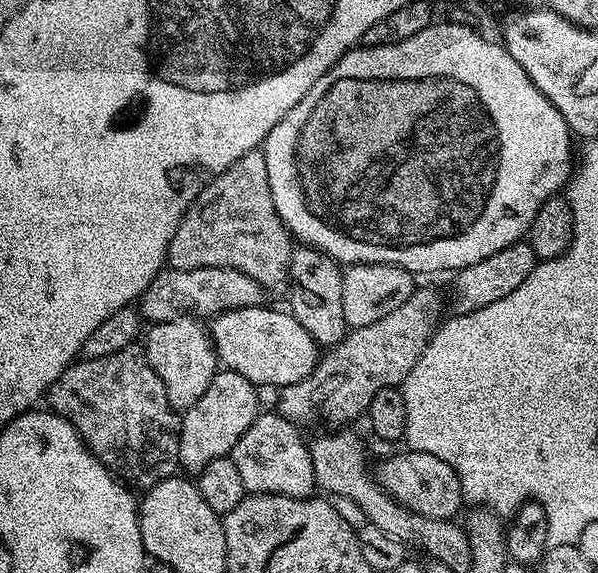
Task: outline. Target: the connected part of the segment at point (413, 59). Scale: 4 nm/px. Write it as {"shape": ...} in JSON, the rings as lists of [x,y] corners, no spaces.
{"shape":[[[435,21],[420,33],[416,33],[416,37],[408,37],[408,41],[400,41],[396,45],[384,45],[383,47],[359,46],[357,49],[351,49],[339,59],[336,65],[332,65],[332,69],[328,69],[328,73],[324,73],[324,77],[320,77],[320,81],[316,81],[316,85],[312,85],[312,89],[308,89],[308,93],[304,93],[304,97],[290,110],[288,117],[284,117],[284,121],[280,121],[280,125],[276,125],[276,129],[272,129],[272,133],[268,133],[264,144],[266,160],[268,161],[268,189],[272,189],[272,201],[276,205],[276,211],[280,213],[284,225],[299,244],[314,247],[317,251],[324,251],[327,255],[337,259],[339,264],[342,265],[391,263],[411,273],[419,273],[418,271],[457,273],[463,267],[476,265],[476,261],[484,261],[488,257],[492,257],[492,253],[500,253],[500,249],[519,242],[527,234],[533,218],[536,217],[537,210],[549,198],[557,196],[569,184],[571,174],[576,166],[576,143],[574,147],[573,141],[575,142],[575,140],[572,138],[572,132],[564,121],[564,117],[552,105],[552,101],[548,101],[548,97],[544,97],[544,93],[540,93],[540,89],[536,89],[532,77],[528,77],[528,73],[524,73],[524,69],[520,69],[520,65],[516,65],[516,59],[512,57],[512,53],[506,51],[501,42],[495,41],[493,43],[492,40],[485,39],[480,32],[474,30],[473,26],[466,26],[453,21],[446,21],[446,23]]]}

